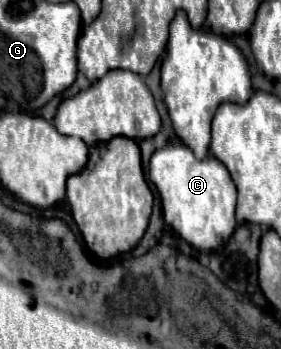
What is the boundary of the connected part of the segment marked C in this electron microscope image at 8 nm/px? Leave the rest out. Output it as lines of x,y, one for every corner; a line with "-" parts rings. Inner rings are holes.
166,145
152,155
148,177
158,187
158,193
162,199
164,221
192,247
200,251
214,251
214,249
220,249
228,241
228,237
234,233
236,229
236,217
234,217
236,187
230,179
228,169
224,167
224,163
216,161
216,157
206,157
204,161
200,161
194,157
194,153
186,145

